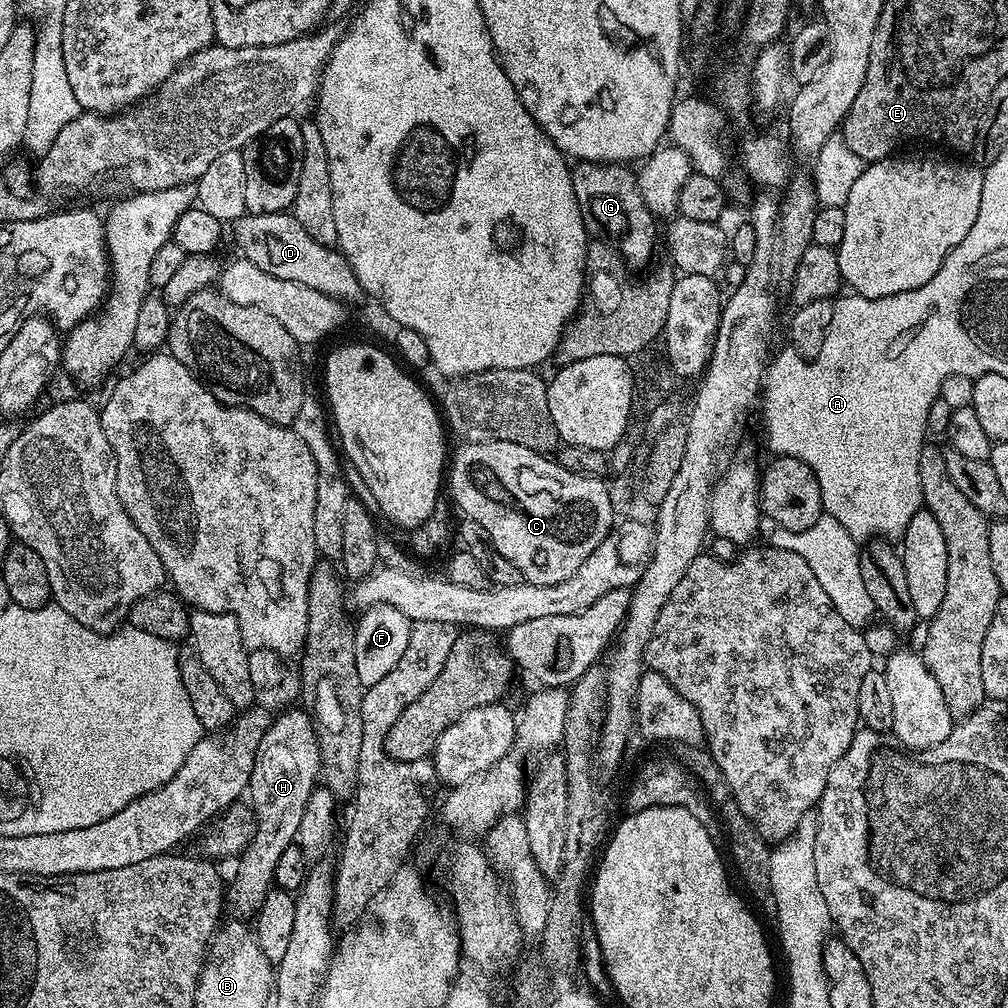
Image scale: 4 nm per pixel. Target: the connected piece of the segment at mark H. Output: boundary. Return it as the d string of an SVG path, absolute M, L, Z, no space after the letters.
M294 709L281 711L265 730L261 744L257 748L253 772L247 786L246 796L254 813L254 831L251 842L244 847L244 851L235 861L236 877L227 885L226 900L238 915L248 918L255 917L262 906L262 898L266 898L266 894L274 887L274 866L278 866L278 858L282 858L286 846L295 844L295 835L298 833L298 826L301 825L302 814L305 813L306 804L310 802L311 792L321 779L319 744L312 720L303 709Z

